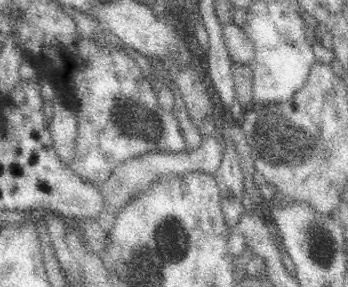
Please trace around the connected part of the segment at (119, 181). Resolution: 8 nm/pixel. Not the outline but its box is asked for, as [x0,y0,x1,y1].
[93,133,224,220]

